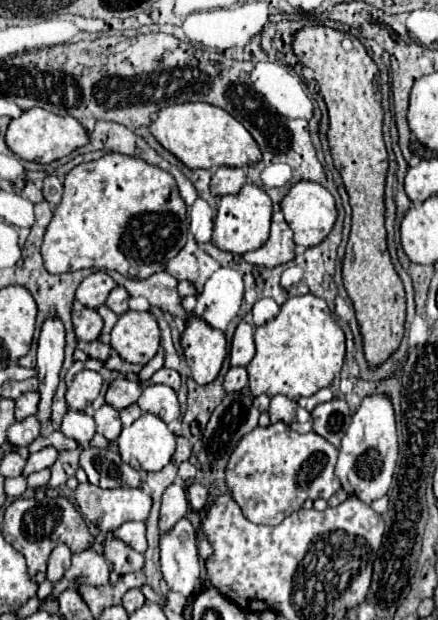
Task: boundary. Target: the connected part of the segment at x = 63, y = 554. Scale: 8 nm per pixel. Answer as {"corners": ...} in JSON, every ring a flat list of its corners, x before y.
{"corners":[[59,544,53,548,53,552,49,556,47,580,57,582,63,576,63,572,67,570,67,566,71,566,71,550,65,544]]}

